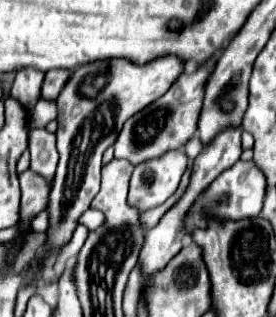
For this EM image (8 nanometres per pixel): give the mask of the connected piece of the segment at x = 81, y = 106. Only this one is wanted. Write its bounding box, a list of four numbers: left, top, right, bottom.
[33,55,185,269]

